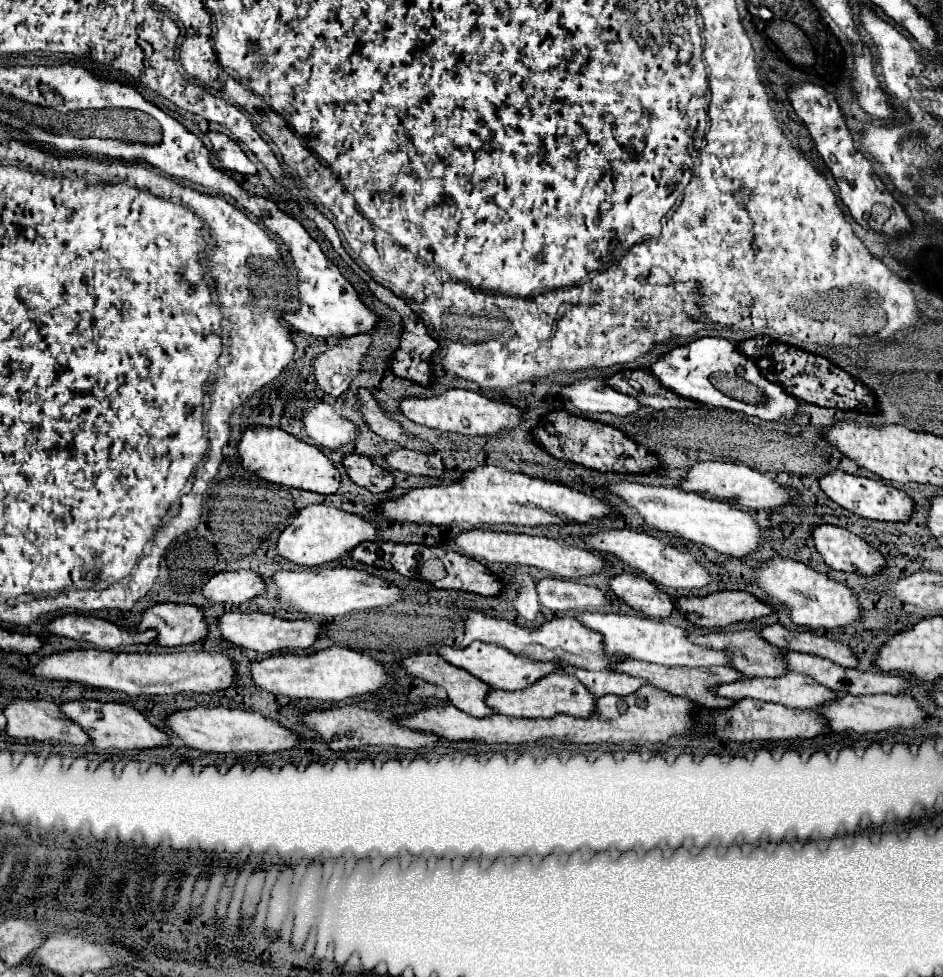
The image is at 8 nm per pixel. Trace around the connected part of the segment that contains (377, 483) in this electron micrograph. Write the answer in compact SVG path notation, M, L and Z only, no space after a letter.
M348 454L342 460L348 476L358 484L370 490L372 494L378 492L388 492L394 488L394 474L388 472L386 468L374 464L370 458L360 456L360 454Z

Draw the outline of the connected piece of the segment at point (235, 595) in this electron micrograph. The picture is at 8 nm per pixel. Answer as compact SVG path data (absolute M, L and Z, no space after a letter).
M220 572L204 586L204 596L218 604L242 604L260 596L266 590L266 582L258 572Z

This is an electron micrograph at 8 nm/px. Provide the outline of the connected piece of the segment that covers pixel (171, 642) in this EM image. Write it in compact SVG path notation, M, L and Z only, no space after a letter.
M154 604L142 614L138 630L158 630L158 646L188 646L204 642L208 624L204 608L196 604Z

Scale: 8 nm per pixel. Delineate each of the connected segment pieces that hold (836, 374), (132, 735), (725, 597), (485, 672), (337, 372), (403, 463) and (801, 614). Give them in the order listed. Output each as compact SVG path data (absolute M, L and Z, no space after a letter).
M764 336L740 342L740 350L744 354L748 354L748 358L756 360L760 372L770 382L780 382L792 396L796 396L808 404L816 404L816 406L824 406L824 408L838 408L838 410L878 410L876 396L862 382L854 380L848 372L834 366L832 362L828 362L822 356L808 354L794 346L790 348L786 344L774 342Z
M76 700L76 702L66 702L60 706L68 718L72 718L76 724L84 728L84 732L92 738L92 744L108 750L148 750L148 748L162 748L170 746L170 736L150 724L136 708L132 706L122 706L122 704L106 704L106 702L94 702L94 700Z
M728 590L714 592L714 594L708 594L704 598L680 598L678 608L686 614L686 618L692 624L708 626L708 628L712 628L712 626L714 628L724 628L724 626L730 626L734 622L752 622L756 618L772 614L772 606L758 600L756 596L752 596L748 592L728 592Z
M472 642L464 650L444 646L440 648L440 656L444 656L446 662L452 662L454 666L468 670L470 674L474 674L476 678L480 678L482 682L488 682L488 686L498 690L524 690L548 674L562 672L560 662L536 662L530 658L522 658L520 654L512 654L510 650L498 644L486 644L486 642Z
M360 334L356 338L342 338L338 346L316 356L312 362L318 386L330 396L342 396L350 382L362 372L362 360L366 358L372 338Z
M398 448L390 456L386 456L386 462L390 468L396 468L406 474L416 474L416 476L440 478L444 472L440 454L424 454L424 452L414 452L406 448Z
M774 558L766 562L764 566L754 570L756 584L768 592L768 596L778 598L778 602L790 612L790 618L798 626L808 628L842 628L850 626L854 622L862 620L862 606L858 602L858 594L852 592L848 586L828 578L826 574L820 574L812 570L810 566L796 562L796 560L784 560Z

